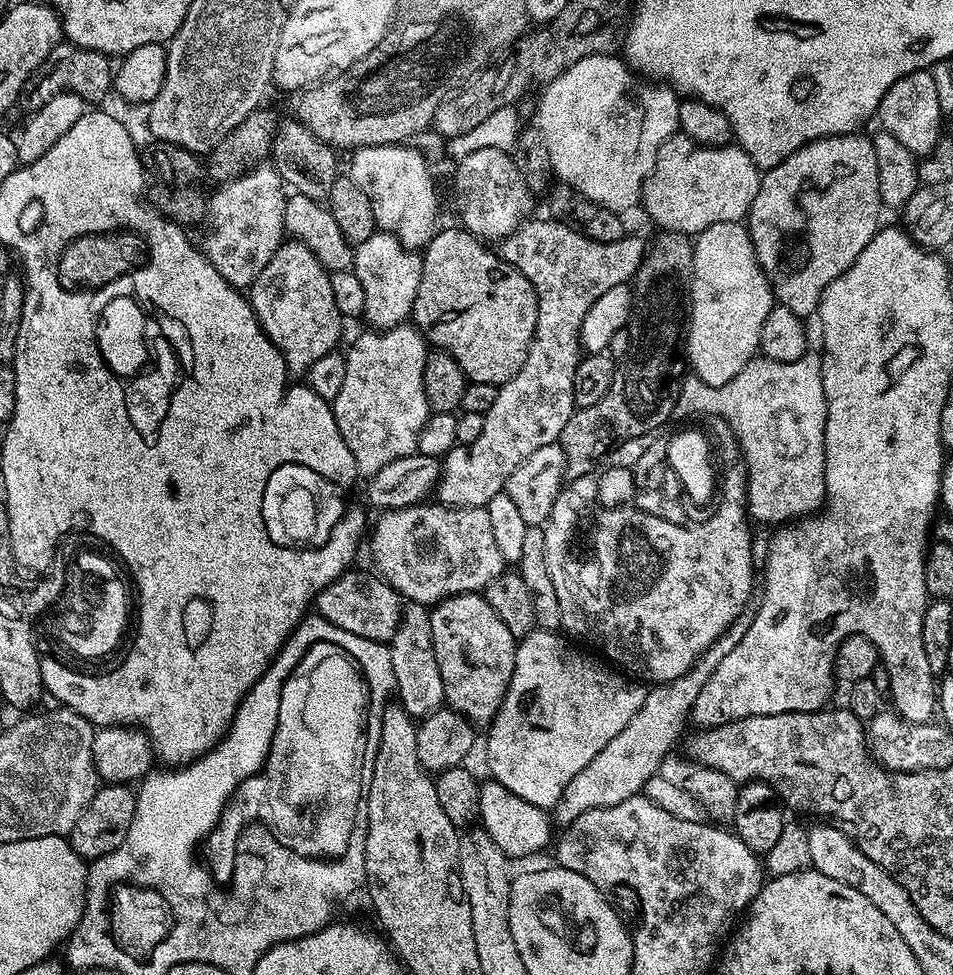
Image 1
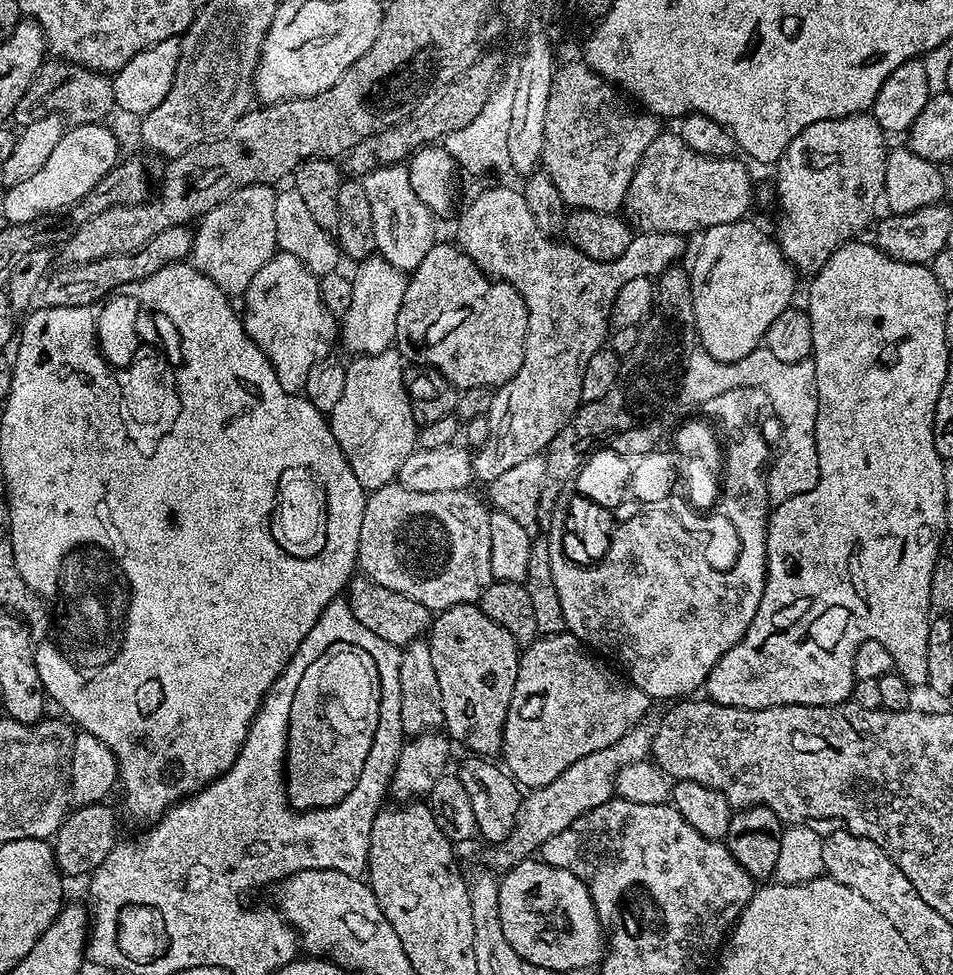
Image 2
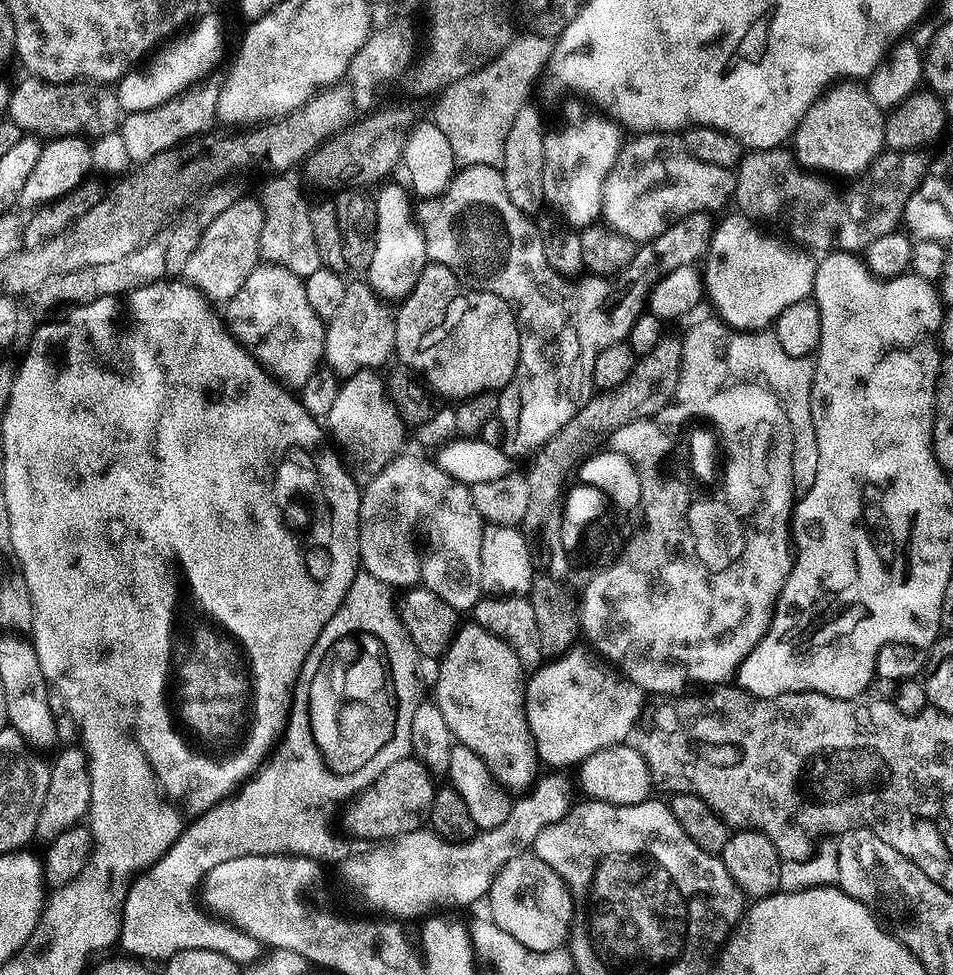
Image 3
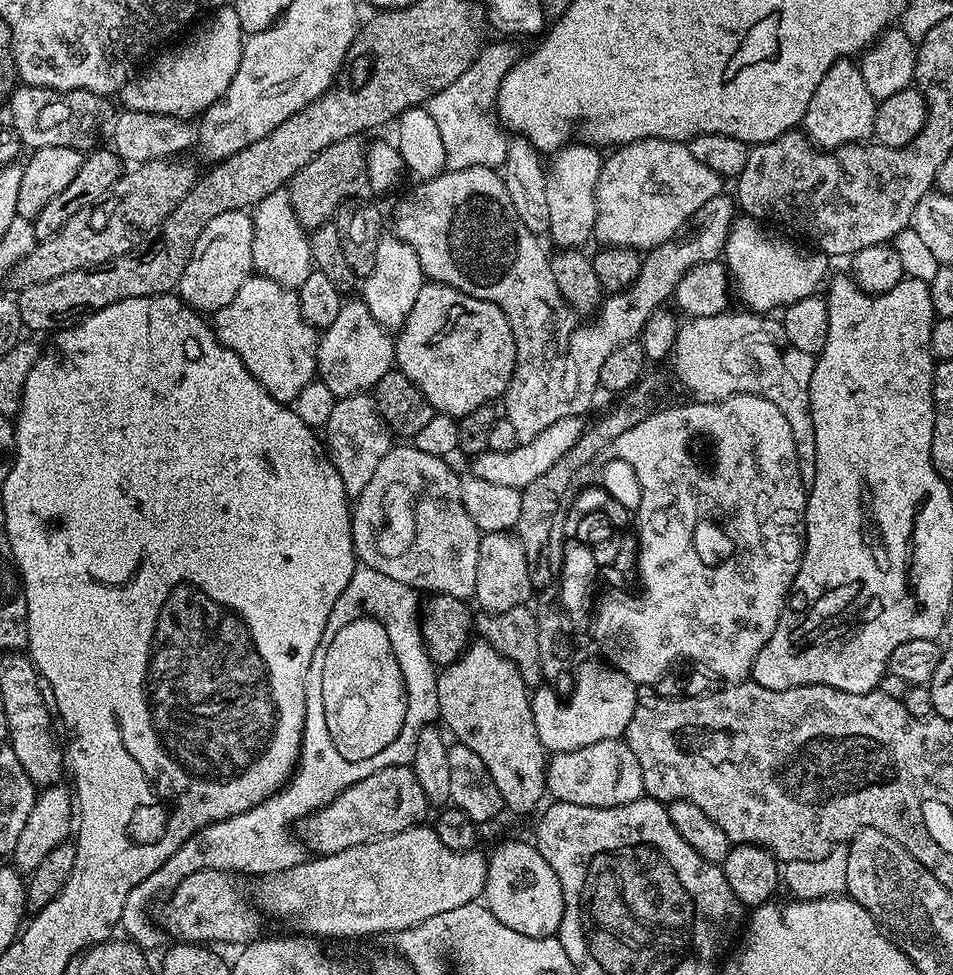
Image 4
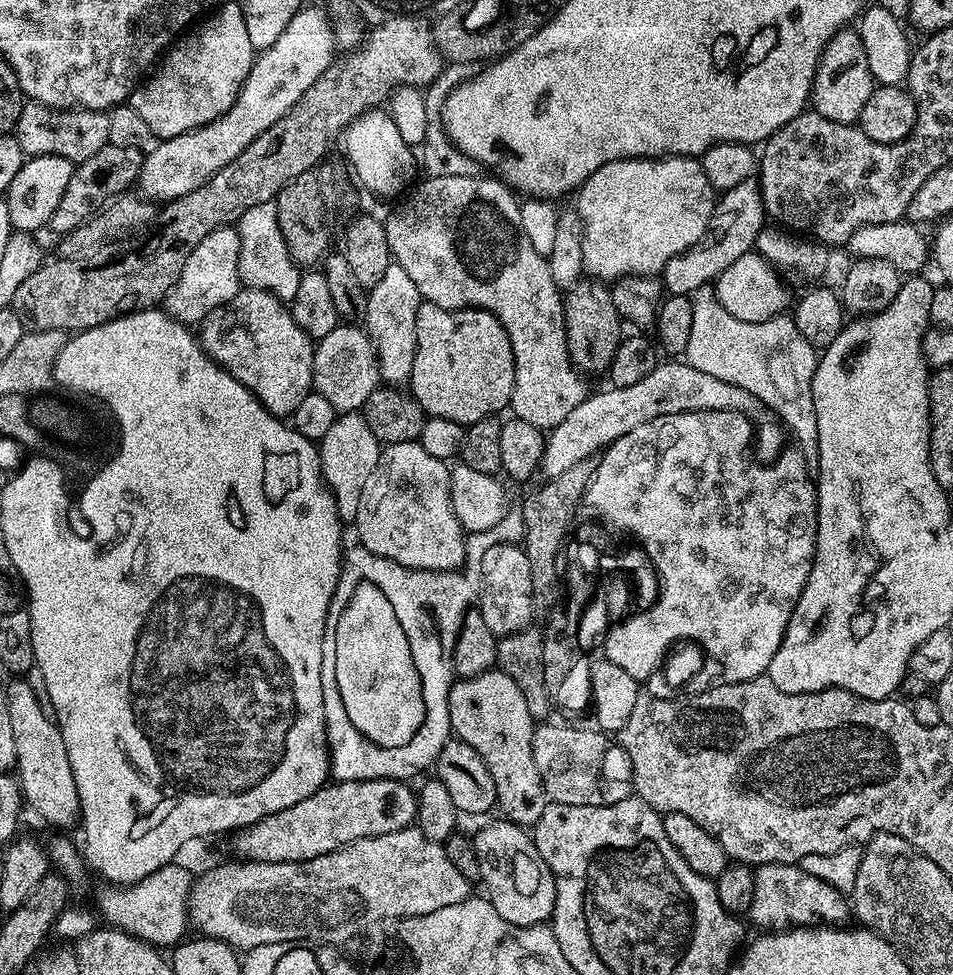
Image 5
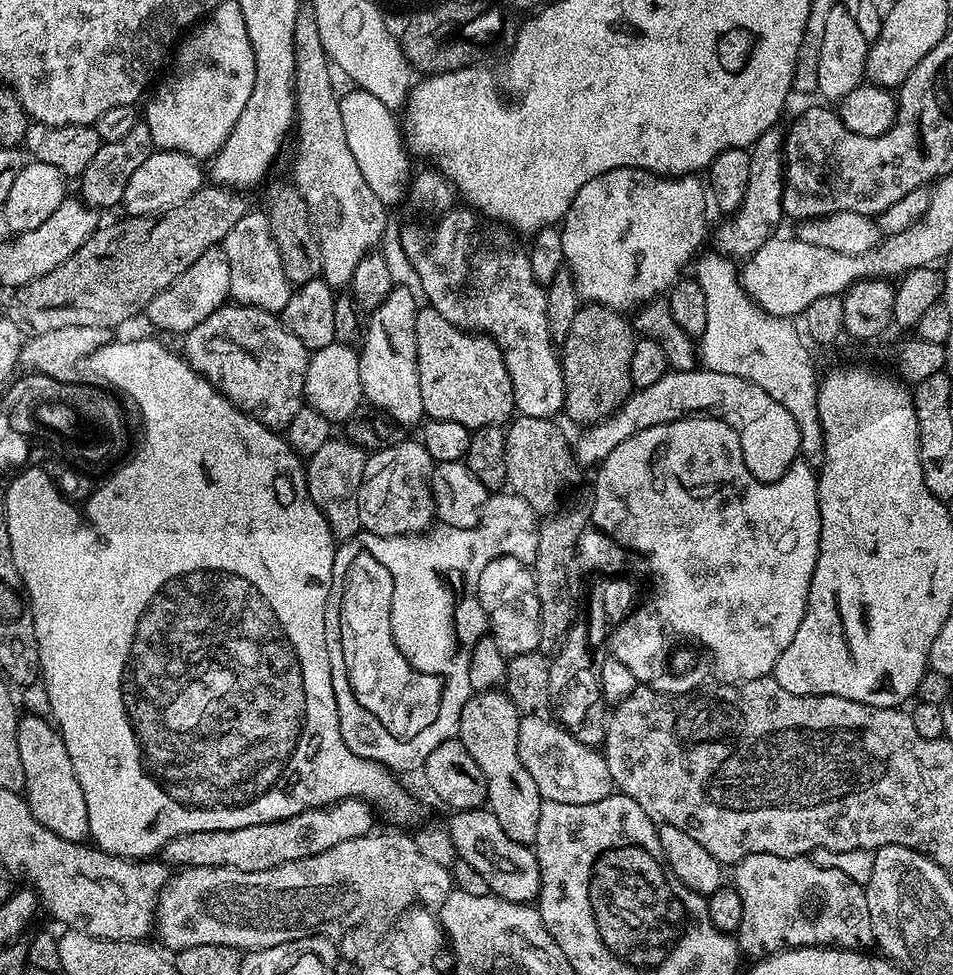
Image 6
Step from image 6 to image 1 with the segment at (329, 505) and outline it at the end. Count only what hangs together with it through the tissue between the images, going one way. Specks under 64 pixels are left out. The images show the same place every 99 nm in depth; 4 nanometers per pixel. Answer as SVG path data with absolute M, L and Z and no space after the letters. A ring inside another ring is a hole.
M407 323L399 324L396 328L367 331L346 348L346 378L342 381L342 390L338 398L330 402L334 422L338 422L338 431L342 438L346 438L350 454L354 454L357 473L364 478L378 474L382 466L390 466L390 462L398 462L398 458L413 455L418 446L418 434L422 434L422 426L430 415L422 382L430 345L425 340L423 332Z

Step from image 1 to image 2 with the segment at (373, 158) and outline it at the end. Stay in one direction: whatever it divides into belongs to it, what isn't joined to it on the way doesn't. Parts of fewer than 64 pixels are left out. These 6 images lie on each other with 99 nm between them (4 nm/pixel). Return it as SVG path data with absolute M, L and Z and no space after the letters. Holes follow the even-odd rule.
M403 163L386 164L376 168L363 177L362 183L366 198L370 198L376 252L399 272L410 274L432 249L434 213L422 206L422 202L418 202L418 194L414 194L414 189L410 186L410 174Z

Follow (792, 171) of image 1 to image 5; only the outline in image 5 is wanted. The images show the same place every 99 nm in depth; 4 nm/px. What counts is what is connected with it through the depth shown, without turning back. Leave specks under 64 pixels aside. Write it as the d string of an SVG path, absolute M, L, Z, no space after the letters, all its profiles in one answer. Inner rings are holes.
M855 27L843 28L836 32L834 38L824 48L820 62L816 66L816 81L812 84L810 97L811 107L822 118L838 124L855 125L862 114L862 106L866 106L866 98L870 98L874 81L870 74L870 62L866 62L866 50L862 46L862 38Z

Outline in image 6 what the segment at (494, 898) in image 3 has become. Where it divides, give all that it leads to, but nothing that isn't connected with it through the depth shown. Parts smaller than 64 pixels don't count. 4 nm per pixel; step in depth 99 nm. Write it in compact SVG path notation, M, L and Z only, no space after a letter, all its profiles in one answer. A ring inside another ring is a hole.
M487 807L465 808L457 811L446 827L456 847L456 855L465 860L482 878L486 878L489 893L500 896L511 903L525 904L535 901L540 895L540 867L535 851L529 845L514 842L502 826L498 826L498 818L489 812Z

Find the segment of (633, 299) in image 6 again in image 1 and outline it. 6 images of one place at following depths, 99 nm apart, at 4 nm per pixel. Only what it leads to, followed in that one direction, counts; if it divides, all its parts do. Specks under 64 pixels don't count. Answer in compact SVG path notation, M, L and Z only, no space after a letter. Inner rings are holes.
M683 134L671 136L662 142L658 150L658 158L654 162L654 170L644 183L642 209L657 225L657 229L665 232L681 232L686 237L695 238L702 230L714 226L718 222L743 221L748 214L748 207L754 202L754 194L758 194L761 169L735 143L723 144L720 148L707 148L696 144Z

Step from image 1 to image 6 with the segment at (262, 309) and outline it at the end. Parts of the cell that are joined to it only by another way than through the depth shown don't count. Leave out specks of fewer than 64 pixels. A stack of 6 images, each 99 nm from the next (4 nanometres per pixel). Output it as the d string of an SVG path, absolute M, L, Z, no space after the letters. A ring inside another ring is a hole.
M229 302L214 310L206 322L198 322L194 330L186 334L192 345L186 351L186 359L195 372L207 378L236 408L241 408L247 416L254 417L273 430L286 430L294 414L305 407L304 387L310 349L302 346L294 334L285 326L283 319L275 312L255 308L253 304Z

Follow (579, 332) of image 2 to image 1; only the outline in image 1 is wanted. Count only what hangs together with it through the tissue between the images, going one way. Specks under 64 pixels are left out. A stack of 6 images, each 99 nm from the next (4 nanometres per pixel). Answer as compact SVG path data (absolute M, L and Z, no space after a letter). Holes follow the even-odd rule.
M529 218L523 224L517 224L505 240L499 241L498 254L510 266L514 266L526 278L530 278L530 286L534 286L538 298L538 322L534 330L534 338L530 342L530 350L526 354L526 362L522 362L522 370L510 378L510 382L499 385L498 398L494 398L494 406L484 413L482 435L478 442L457 444L442 457L440 479L436 481L434 496L441 504L450 508L487 508L490 498L504 491L510 474L534 450L542 450L542 446L557 443L566 426L566 422L576 408L572 379L576 364L582 359L580 346L580 327L582 318L586 318L586 310L606 294L606 290L619 284L628 284L640 268L640 261L646 251L645 241L640 241L632 234L626 234L618 242L594 242L581 232L575 232L570 226L559 224L556 220L545 218L536 220Z

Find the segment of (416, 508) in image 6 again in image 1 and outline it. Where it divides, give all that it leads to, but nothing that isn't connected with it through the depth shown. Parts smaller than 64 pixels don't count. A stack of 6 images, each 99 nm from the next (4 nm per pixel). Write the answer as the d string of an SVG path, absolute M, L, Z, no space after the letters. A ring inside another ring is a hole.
M421 502L419 504L411 504L405 508L389 508L381 511L377 516L380 517L377 518L376 525L373 528L371 525L370 528L370 540L372 536L372 560L376 563L377 568L375 568L375 571L382 577L384 583L389 584L395 592L399 592L405 601L413 604L435 606L448 596L457 596L463 592L480 592L490 582L494 582L494 578L498 578L498 574L506 571L502 553L498 550L498 545L490 526L490 514L487 508L450 508L447 504L439 502Z

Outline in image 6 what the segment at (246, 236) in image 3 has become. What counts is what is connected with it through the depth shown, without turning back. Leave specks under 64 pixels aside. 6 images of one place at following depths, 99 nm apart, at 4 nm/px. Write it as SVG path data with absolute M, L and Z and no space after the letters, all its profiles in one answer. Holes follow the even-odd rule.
M217 246L206 250L194 266L190 266L179 276L174 283L162 294L158 294L146 309L146 317L156 328L161 328L164 332L180 332L187 334L198 326L198 322L206 322L214 310L224 307L229 303L230 297L230 262L226 262L226 254L223 247Z

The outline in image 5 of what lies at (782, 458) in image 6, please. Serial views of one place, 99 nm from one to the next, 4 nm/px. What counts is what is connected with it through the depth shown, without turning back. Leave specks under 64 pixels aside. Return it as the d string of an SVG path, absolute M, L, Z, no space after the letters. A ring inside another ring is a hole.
M660 362L654 370L650 370L650 374L646 374L646 378L642 378L642 382L634 386L605 388L605 392L585 395L584 401L574 406L574 410L570 410L570 414L566 414L566 418L562 418L562 422L558 422L558 426L547 433L544 454L540 458L540 468L545 472L545 477L562 474L562 470L570 470L570 466L575 466L586 457L603 453L615 440L622 438L622 434L630 434L630 430L638 430L638 426L646 426L646 422L654 422L654 418L662 418L666 414L710 410L741 412L756 423L754 452L761 461L775 460L786 446L785 429L770 418L754 394L738 386L730 386L730 382L722 382L710 374L702 374L702 370L694 370L694 366L687 362Z

